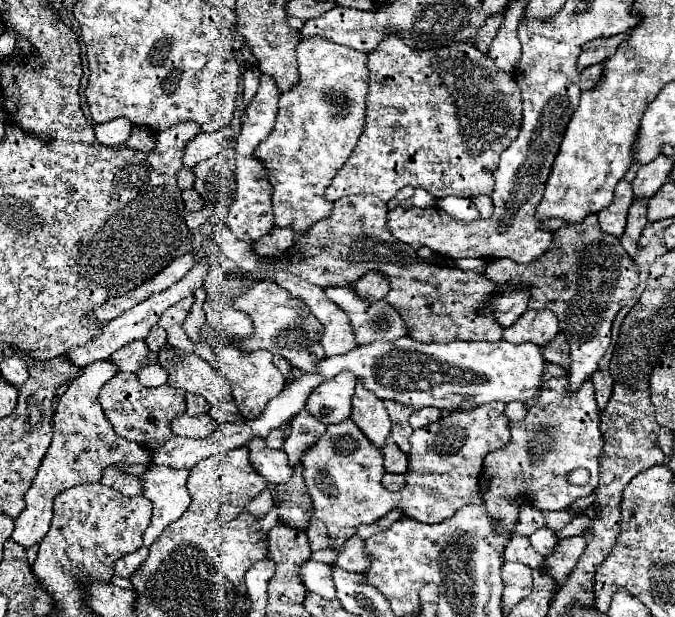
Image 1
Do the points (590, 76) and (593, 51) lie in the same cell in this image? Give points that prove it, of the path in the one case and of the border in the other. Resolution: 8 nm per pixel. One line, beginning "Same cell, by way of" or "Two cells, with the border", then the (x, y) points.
Two cells, with the border (580, 72), (583, 71), (583, 69), (590, 67), (591, 65), (603, 64)

